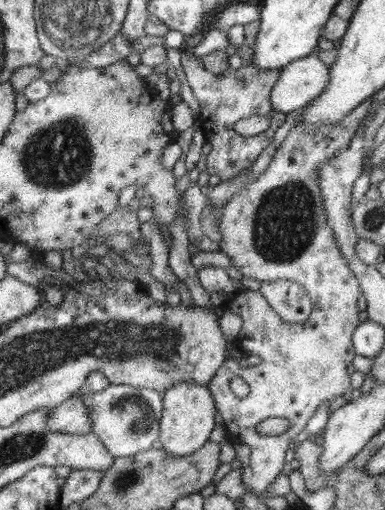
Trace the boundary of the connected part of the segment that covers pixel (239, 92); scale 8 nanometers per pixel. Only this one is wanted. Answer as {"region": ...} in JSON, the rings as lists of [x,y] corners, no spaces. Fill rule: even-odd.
{"region":[[[181,47],[180,51],[182,70],[200,106],[196,126],[203,130],[206,142],[212,144],[206,160],[204,177],[216,175],[222,181],[234,178],[242,170],[254,164],[264,149],[271,145],[276,129],[286,120],[286,114],[273,109],[270,98],[272,87],[281,70],[262,70],[256,65],[245,62],[238,70],[229,68],[218,76],[208,72],[201,63],[201,59],[197,59],[191,49]],[[254,114],[270,114],[272,119],[266,131],[249,137],[244,137],[234,131],[233,126],[238,120],[254,116]]]}

